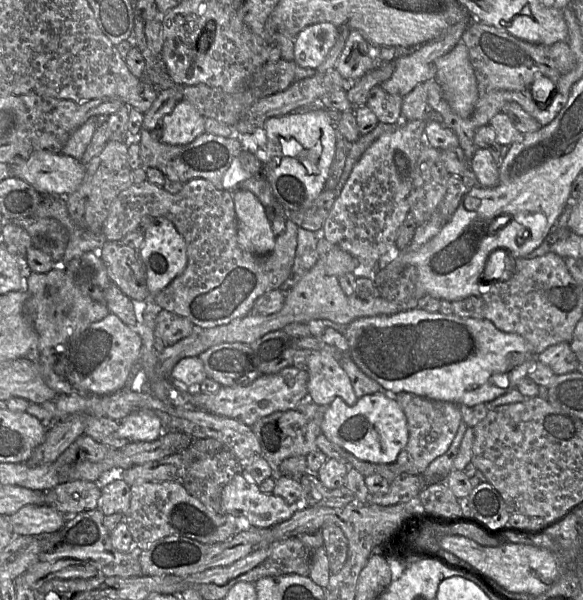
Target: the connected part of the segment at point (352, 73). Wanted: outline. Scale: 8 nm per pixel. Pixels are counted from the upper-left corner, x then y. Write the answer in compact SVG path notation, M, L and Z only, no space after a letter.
M350 29L336 64L340 75L356 82L378 64L377 47L371 45L359 31Z

